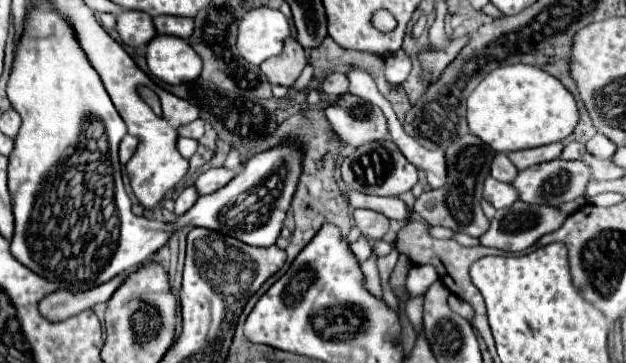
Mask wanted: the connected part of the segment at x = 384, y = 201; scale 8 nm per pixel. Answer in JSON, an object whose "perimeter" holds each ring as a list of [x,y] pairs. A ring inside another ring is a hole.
{"perimeter":[[[350,191],[348,197],[350,197],[350,207],[372,209],[394,221],[406,221],[408,213],[410,213],[406,203],[398,197],[376,197],[376,195],[364,195],[364,193],[356,193],[356,191]]]}

